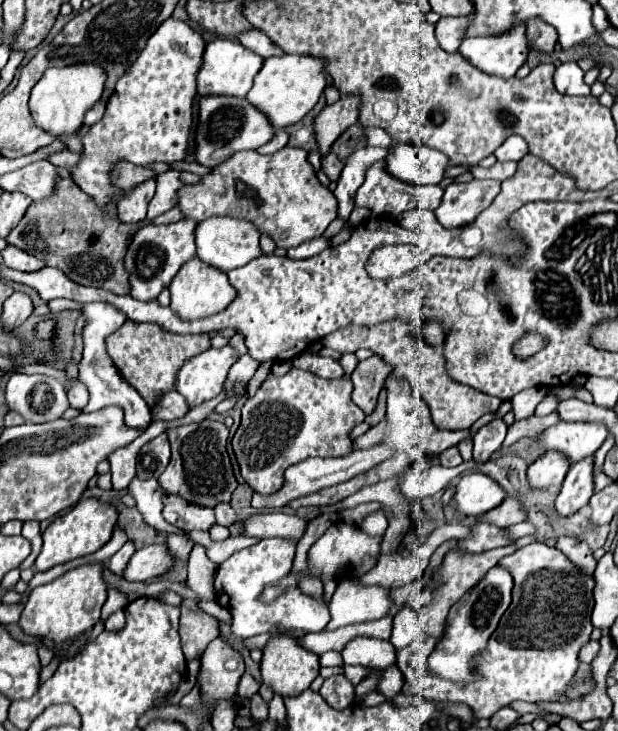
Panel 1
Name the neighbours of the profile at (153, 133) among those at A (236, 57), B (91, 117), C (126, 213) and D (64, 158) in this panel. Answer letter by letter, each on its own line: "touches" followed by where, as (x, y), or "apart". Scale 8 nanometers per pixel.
A: touches (199, 69)
B: touches (102, 115)
C: touches (122, 199)
D: touches (73, 166)

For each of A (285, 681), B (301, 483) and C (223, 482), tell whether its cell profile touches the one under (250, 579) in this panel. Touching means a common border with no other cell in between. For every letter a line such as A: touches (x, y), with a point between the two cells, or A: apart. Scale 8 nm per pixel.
A: touches (277, 626)
B: apart
C: apart

